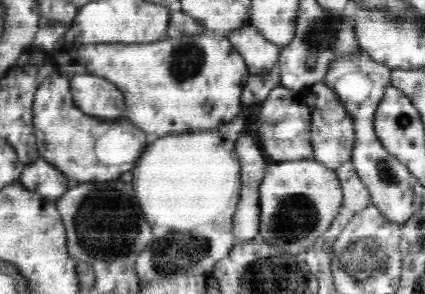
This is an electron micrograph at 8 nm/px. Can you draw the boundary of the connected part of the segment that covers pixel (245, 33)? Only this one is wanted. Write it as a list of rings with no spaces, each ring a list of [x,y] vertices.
[[[251,23],[246,24],[240,31],[230,31],[226,39],[242,54],[250,76],[270,74],[278,66],[282,47],[266,41],[258,29],[251,27]]]

